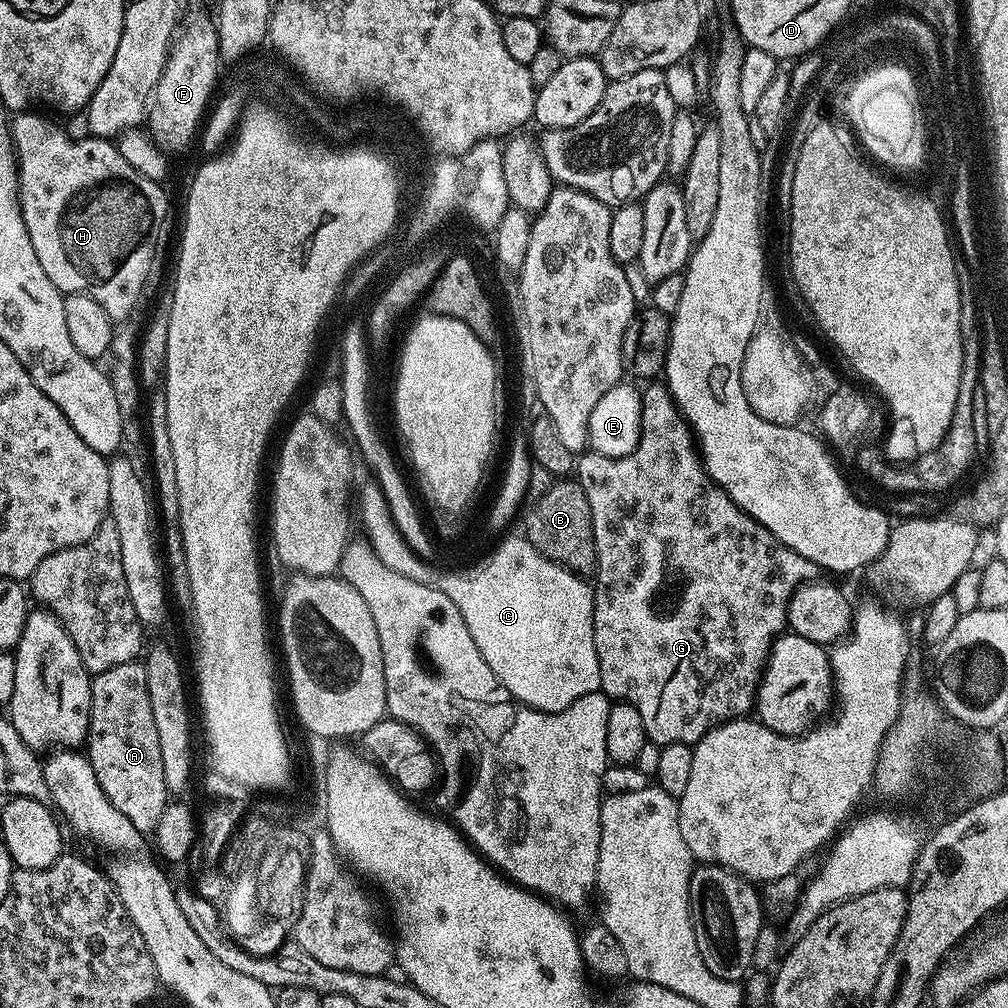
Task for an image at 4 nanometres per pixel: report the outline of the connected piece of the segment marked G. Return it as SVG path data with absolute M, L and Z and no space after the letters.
M660 382L649 383L643 389L640 398L640 437L636 449L622 458L595 454L581 455L577 459L581 460L576 464L574 476L579 480L586 494L586 502L590 502L590 514L594 526L596 570L592 625L594 626L594 646L598 654L600 691L609 700L634 706L634 710L642 714L642 726L651 743L661 746L666 744L694 746L717 724L723 724L726 720L747 717L753 711L756 703L756 685L764 671L764 665L768 662L772 642L785 631L788 623L788 603L792 593L800 585L817 579L818 569L814 562L802 558L802 554L790 550L782 541L776 540L774 534L770 534L770 530L763 528L757 520L750 519L730 497L724 495L724 491L708 475L697 445L690 435L688 423L680 415L676 402L672 399L672 393L663 383L656 383Z

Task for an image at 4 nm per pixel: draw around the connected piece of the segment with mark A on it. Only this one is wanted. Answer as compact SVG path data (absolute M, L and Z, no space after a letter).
M143 663L114 666L92 676L86 755L94 766L94 774L98 774L98 786L102 786L106 798L134 822L137 830L155 833L164 808L170 803L170 793L163 774L161 747L150 710Z

